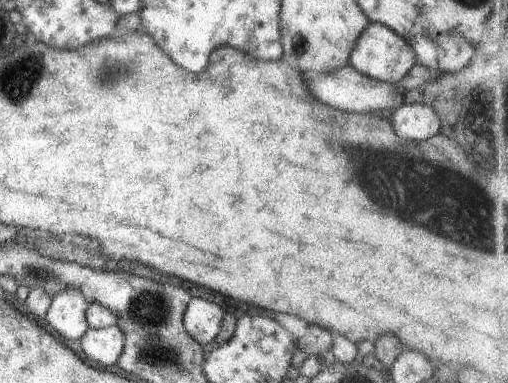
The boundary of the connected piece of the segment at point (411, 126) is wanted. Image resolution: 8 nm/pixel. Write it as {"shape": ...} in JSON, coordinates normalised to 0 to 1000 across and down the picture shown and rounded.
{"shape":[[[801,264],[776,285],[766,316],[785,358],[805,366],[835,366],[856,355],[868,326],[846,274]]]}

